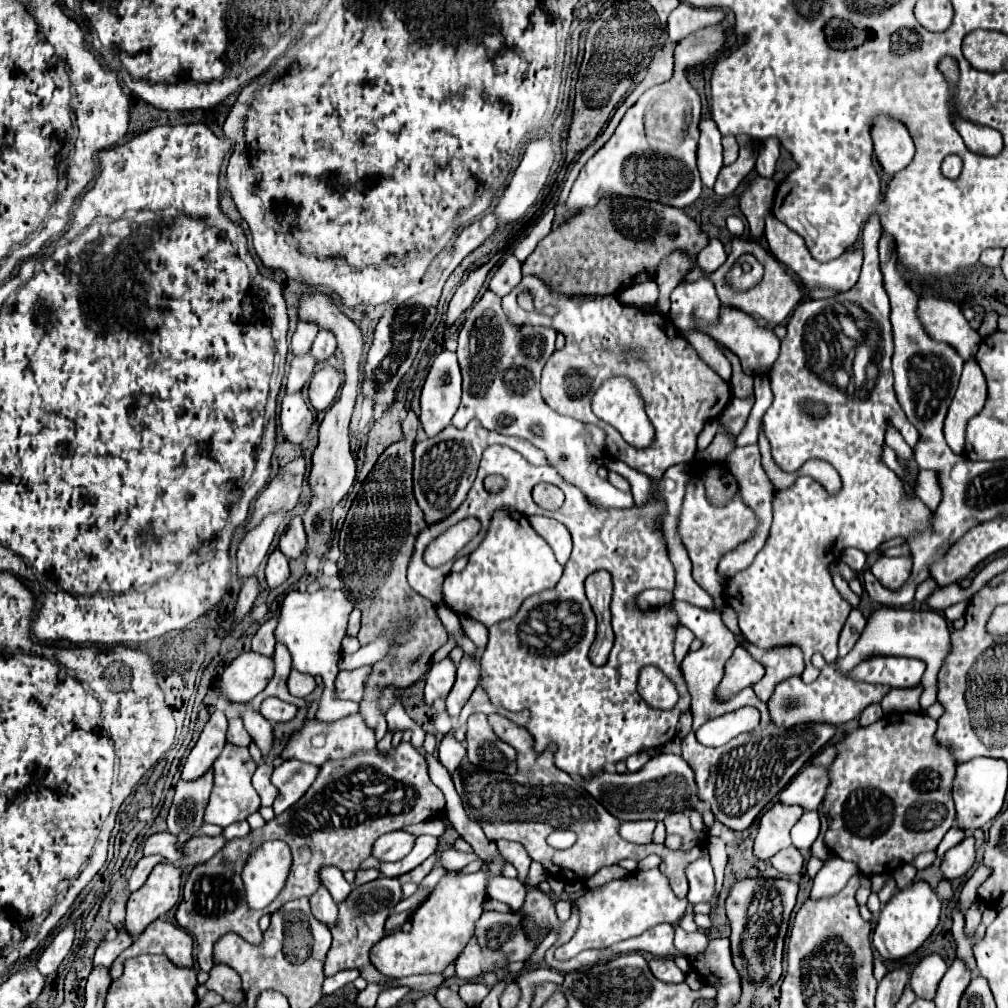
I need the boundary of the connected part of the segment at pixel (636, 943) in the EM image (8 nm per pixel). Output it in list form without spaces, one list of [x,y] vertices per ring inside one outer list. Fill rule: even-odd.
[[[670,924],[654,926],[636,938],[630,938],[626,944],[626,952],[648,952],[652,956],[685,956],[680,953],[674,944],[674,928]]]

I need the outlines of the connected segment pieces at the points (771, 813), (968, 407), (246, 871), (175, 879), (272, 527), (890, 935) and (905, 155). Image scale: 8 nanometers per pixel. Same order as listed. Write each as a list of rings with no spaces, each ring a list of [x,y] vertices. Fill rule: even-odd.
[[[774,804],[758,824],[758,836],[754,840],[754,854],[760,860],[770,860],[776,852],[788,848],[790,842],[790,830],[798,822],[804,810],[798,806],[780,806]]]
[[[968,360],[964,364],[964,372],[960,378],[960,386],[950,404],[944,436],[954,454],[962,454],[964,450],[964,430],[968,418],[978,414],[986,402],[986,380],[976,360]]]
[[[268,840],[252,850],[242,870],[250,908],[262,910],[262,906],[268,906],[280,894],[290,862],[290,848],[282,840]]]
[[[162,862],[150,872],[146,884],[132,892],[126,906],[126,930],[138,936],[150,922],[166,914],[178,904],[182,868],[178,864]]]
[[[268,514],[260,526],[250,530],[238,548],[238,576],[250,578],[256,574],[260,562],[266,558],[272,538],[278,526],[288,518],[288,514]]]
[[[918,880],[904,890],[898,890],[888,900],[888,904],[880,910],[874,936],[872,936],[872,944],[884,960],[908,956],[916,948],[920,948],[922,942],[932,934],[932,930],[938,926],[938,918],[940,918],[940,898],[930,888],[928,882]]]
[[[876,118],[872,126],[874,156],[886,174],[896,174],[906,168],[914,156],[914,142],[900,122],[890,118]]]

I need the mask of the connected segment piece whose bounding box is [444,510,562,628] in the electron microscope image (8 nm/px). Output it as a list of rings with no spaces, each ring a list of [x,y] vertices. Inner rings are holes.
[[[494,512],[482,544],[472,552],[470,564],[444,580],[444,602],[456,612],[482,622],[486,628],[516,616],[528,596],[550,590],[558,584],[562,566],[556,562],[548,542],[536,534],[520,512]]]

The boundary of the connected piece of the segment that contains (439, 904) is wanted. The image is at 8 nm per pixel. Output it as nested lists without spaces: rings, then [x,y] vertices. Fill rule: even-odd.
[[[447,870],[426,902],[420,904],[420,938],[408,932],[396,930],[384,936],[370,950],[372,964],[386,976],[406,978],[419,974],[442,974],[450,962],[456,960],[460,950],[474,936],[474,924],[482,914],[482,902],[486,900],[486,874],[482,870],[474,874],[462,874],[460,870]]]

